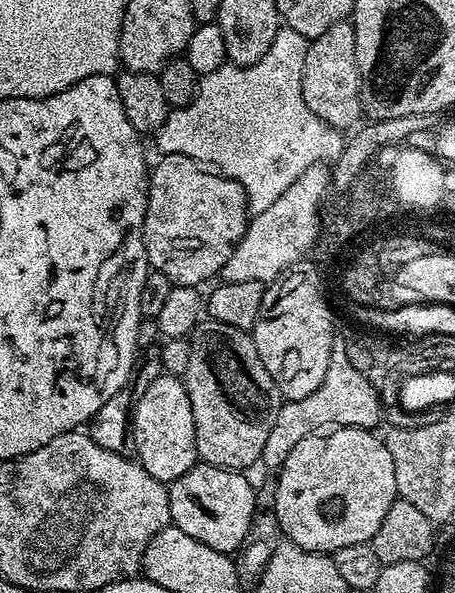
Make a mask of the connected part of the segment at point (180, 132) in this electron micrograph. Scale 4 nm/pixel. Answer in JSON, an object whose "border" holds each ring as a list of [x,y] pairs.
{"border":[[[282,26],[277,29],[275,42],[271,42],[271,50],[267,50],[267,54],[263,54],[263,58],[259,58],[259,62],[248,64],[245,68],[226,62],[223,66],[219,66],[219,70],[200,77],[197,94],[193,97],[193,101],[185,108],[172,109],[161,129],[155,133],[155,140],[157,140],[158,146],[162,148],[160,151],[165,154],[183,154],[187,158],[195,158],[199,163],[220,172],[222,176],[238,180],[245,190],[245,196],[249,199],[250,209],[254,213],[267,210],[267,206],[271,206],[271,202],[275,202],[275,198],[279,198],[279,194],[283,194],[305,170],[322,162],[336,161],[337,157],[341,155],[343,147],[342,133],[331,125],[323,123],[319,118],[315,118],[315,114],[311,114],[311,110],[307,110],[307,102],[303,102],[301,75],[303,74],[303,62],[308,49],[309,41],[305,39],[303,34]]]}

